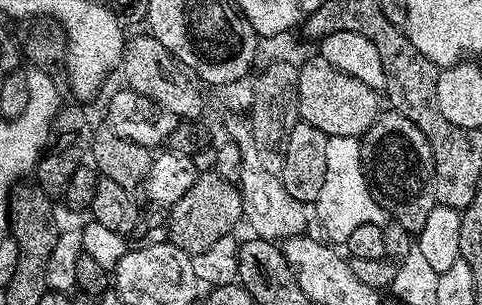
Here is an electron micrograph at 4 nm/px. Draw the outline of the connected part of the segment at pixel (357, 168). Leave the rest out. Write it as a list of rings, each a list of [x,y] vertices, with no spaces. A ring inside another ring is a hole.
[[[329,135],[326,141],[326,182],[322,184],[322,193],[318,193],[314,215],[320,218],[320,227],[329,235],[327,238],[336,245],[347,244],[350,233],[354,233],[358,225],[369,223],[383,227],[389,222],[390,216],[384,210],[384,204],[368,182],[364,162],[360,159],[360,139],[357,136]]]

